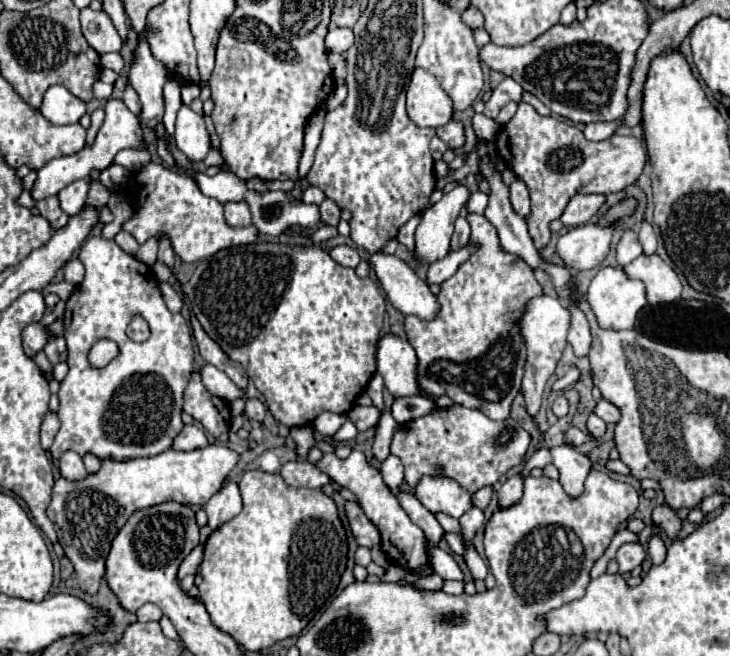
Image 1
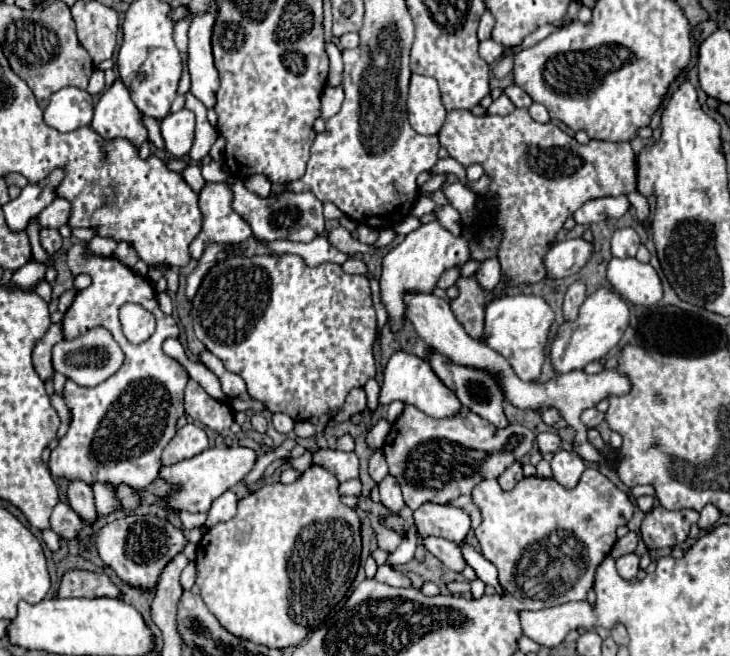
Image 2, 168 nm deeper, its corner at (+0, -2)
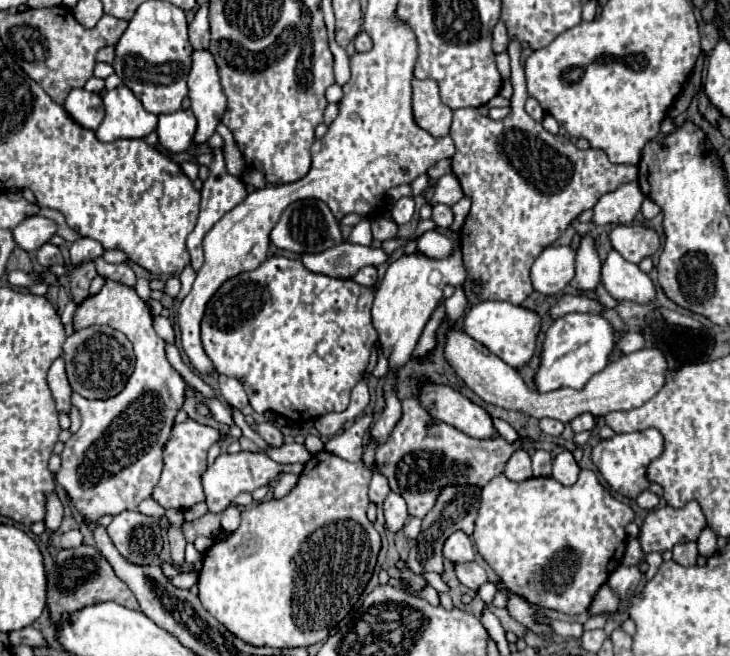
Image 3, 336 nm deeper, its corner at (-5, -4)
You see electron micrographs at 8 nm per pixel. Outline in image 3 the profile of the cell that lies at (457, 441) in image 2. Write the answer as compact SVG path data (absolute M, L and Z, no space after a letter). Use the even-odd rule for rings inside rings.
M408 398L402 400L402 418L394 432L376 450L376 470L382 472L388 478L390 488L406 500L410 516L424 518L446 486L486 486L486 482L504 472L508 458L530 442L532 440L526 436L506 442L498 434L484 440L470 438L454 426L434 420L418 400Z

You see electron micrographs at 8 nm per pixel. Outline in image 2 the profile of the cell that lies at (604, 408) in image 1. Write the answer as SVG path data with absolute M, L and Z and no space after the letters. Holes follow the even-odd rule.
M589 408L581 414L581 422L587 426L587 428L593 428L593 426L599 426L603 422L603 414L597 410L597 408Z

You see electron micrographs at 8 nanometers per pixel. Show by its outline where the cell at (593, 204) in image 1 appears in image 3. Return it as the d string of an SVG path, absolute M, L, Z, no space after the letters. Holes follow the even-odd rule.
M636 182L624 184L618 190L604 194L594 206L594 224L628 224L640 210L644 200L642 190Z

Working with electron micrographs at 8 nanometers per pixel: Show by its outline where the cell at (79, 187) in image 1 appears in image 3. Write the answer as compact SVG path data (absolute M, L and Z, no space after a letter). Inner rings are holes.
M32 216L14 228L14 240L22 250L32 252L46 244L56 234L56 230L58 224L54 220L44 216Z

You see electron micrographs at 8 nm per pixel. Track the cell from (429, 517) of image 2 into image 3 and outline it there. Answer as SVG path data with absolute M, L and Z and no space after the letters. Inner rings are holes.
M456 530L450 538L446 538L444 558L448 558L454 564L474 560L474 546L472 546L470 536L466 532L462 532L462 530Z

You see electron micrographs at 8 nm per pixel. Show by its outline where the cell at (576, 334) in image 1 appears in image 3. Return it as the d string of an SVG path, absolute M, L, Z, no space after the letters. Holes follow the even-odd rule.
M584 236L580 242L580 248L576 252L576 276L570 282L578 292L594 292L600 284L600 258L594 248L594 240Z

